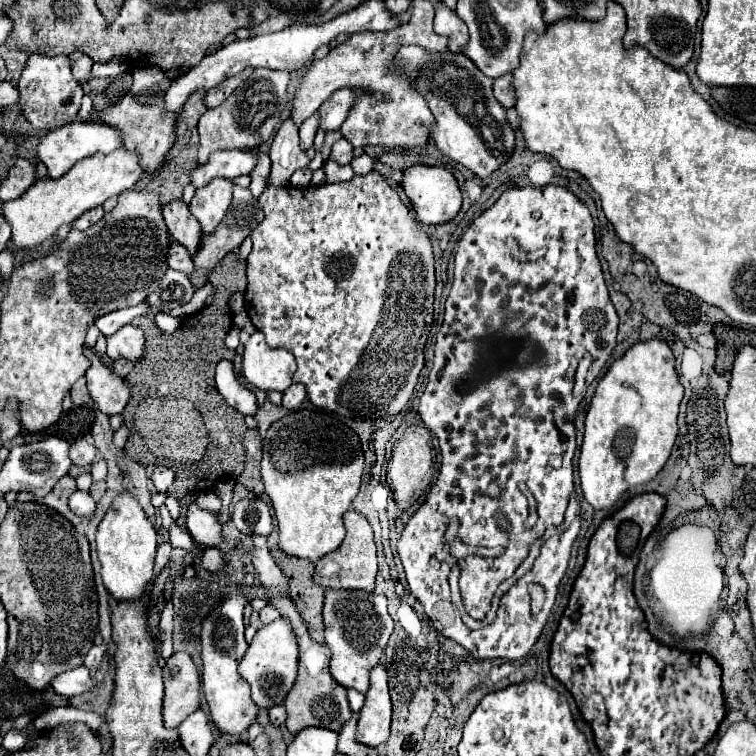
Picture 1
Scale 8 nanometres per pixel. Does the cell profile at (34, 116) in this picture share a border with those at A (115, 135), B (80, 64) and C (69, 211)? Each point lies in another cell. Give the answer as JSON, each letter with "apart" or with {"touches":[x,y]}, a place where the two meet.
{"A":{"touches":[62,126]},"B":{"touches":[71,71]},"C":"apart"}

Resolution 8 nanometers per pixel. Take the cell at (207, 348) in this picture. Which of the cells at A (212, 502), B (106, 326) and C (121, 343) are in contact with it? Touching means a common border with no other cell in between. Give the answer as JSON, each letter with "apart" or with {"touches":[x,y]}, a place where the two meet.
{"A":{"touches":[205,491]},"B":{"touches":[141,315]},"C":{"touches":[144,339]}}

